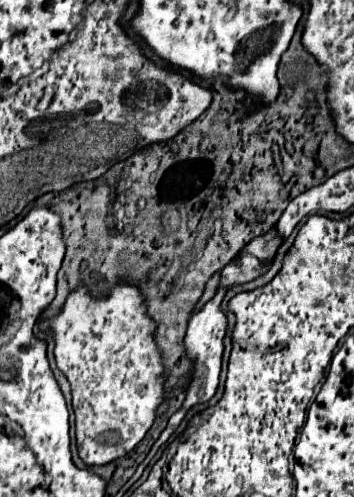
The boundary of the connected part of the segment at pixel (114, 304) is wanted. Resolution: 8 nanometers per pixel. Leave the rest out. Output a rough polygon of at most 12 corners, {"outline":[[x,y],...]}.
{"outline":[[136,288],[74,290],[54,330],[78,454],[130,452],[164,366]]}

